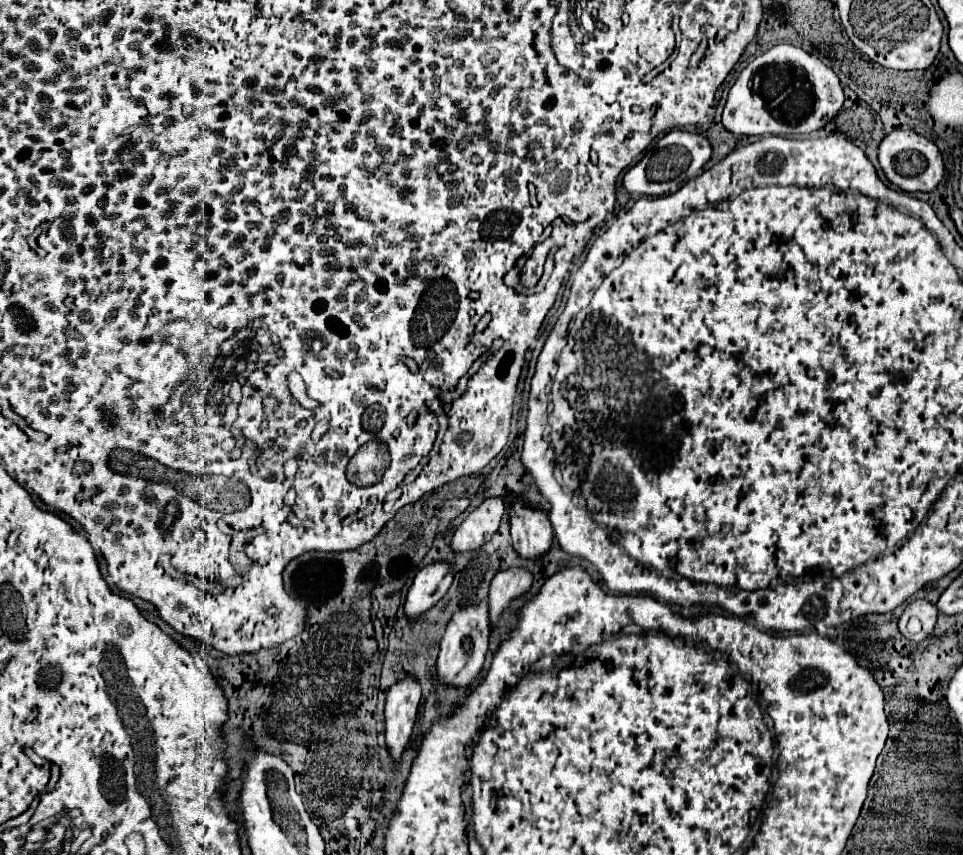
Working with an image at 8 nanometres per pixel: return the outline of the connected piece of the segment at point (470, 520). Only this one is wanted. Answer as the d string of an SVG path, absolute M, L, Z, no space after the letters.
M498 497L486 499L456 529L456 533L452 537L452 551L466 555L466 553L480 549L498 531L502 513L504 513L502 499L498 499Z

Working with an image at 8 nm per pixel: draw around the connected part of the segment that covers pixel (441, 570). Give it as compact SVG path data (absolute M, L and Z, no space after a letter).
M432 563L420 569L404 603L406 619L416 621L420 615L430 611L448 593L450 585L452 569L448 563Z

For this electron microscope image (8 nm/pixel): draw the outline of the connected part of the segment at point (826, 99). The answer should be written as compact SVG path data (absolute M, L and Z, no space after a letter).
M780 43L754 57L740 73L728 93L722 123L736 135L812 133L832 121L842 103L844 91L830 67L800 47Z

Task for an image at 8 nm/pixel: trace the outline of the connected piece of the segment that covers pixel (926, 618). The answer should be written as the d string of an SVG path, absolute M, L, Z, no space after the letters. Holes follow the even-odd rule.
M916 599L916 601L910 603L910 605L906 607L906 611L902 613L902 617L900 617L900 621L898 621L898 629L900 629L900 633L902 633L906 639L920 643L920 641L924 641L926 637L930 637L934 625L936 625L936 617L938 617L936 605L932 605L930 601L920 601L920 599ZM910 617L918 617L920 623L922 623L922 631L916 633L916 635L908 633L908 629L906 629L906 623L908 623Z

